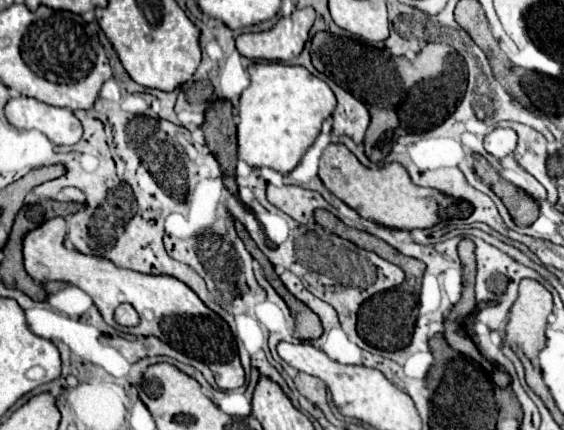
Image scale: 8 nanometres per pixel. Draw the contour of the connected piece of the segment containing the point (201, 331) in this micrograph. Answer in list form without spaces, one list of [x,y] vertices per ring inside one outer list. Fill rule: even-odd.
[[[52,218],[24,236],[22,240],[24,268],[36,282],[62,280],[82,288],[94,300],[102,318],[110,326],[136,336],[150,336],[150,334],[158,336],[162,338],[162,342],[170,344],[174,350],[184,352],[190,358],[202,360],[214,372],[216,384],[222,390],[240,388],[244,384],[246,376],[238,360],[238,348],[228,324],[216,312],[212,312],[192,288],[188,288],[184,282],[172,276],[164,276],[164,274],[154,276],[154,274],[124,270],[124,268],[118,268],[114,262],[108,262],[108,258],[86,256],[86,254],[80,254],[78,250],[66,248],[64,226],[66,226],[64,218]],[[122,302],[134,304],[138,314],[142,314],[138,326],[124,328],[114,322],[114,310]]]

